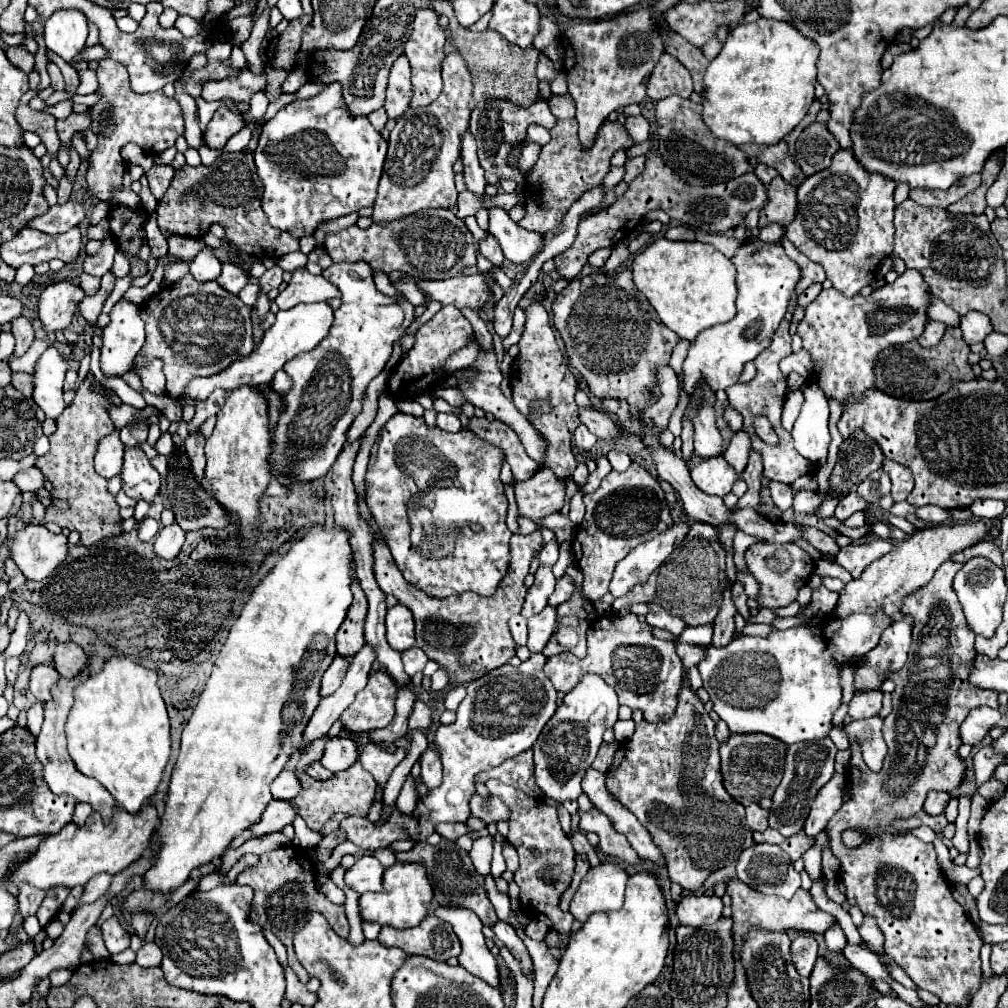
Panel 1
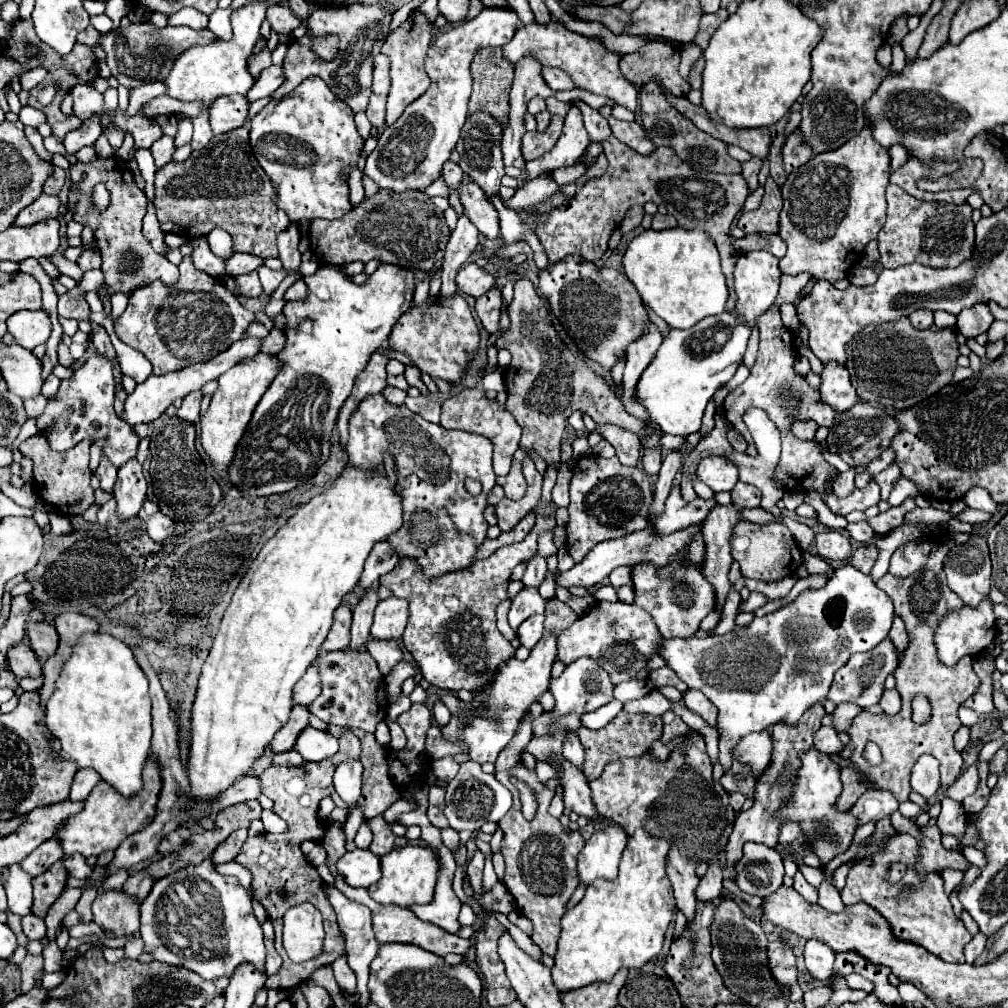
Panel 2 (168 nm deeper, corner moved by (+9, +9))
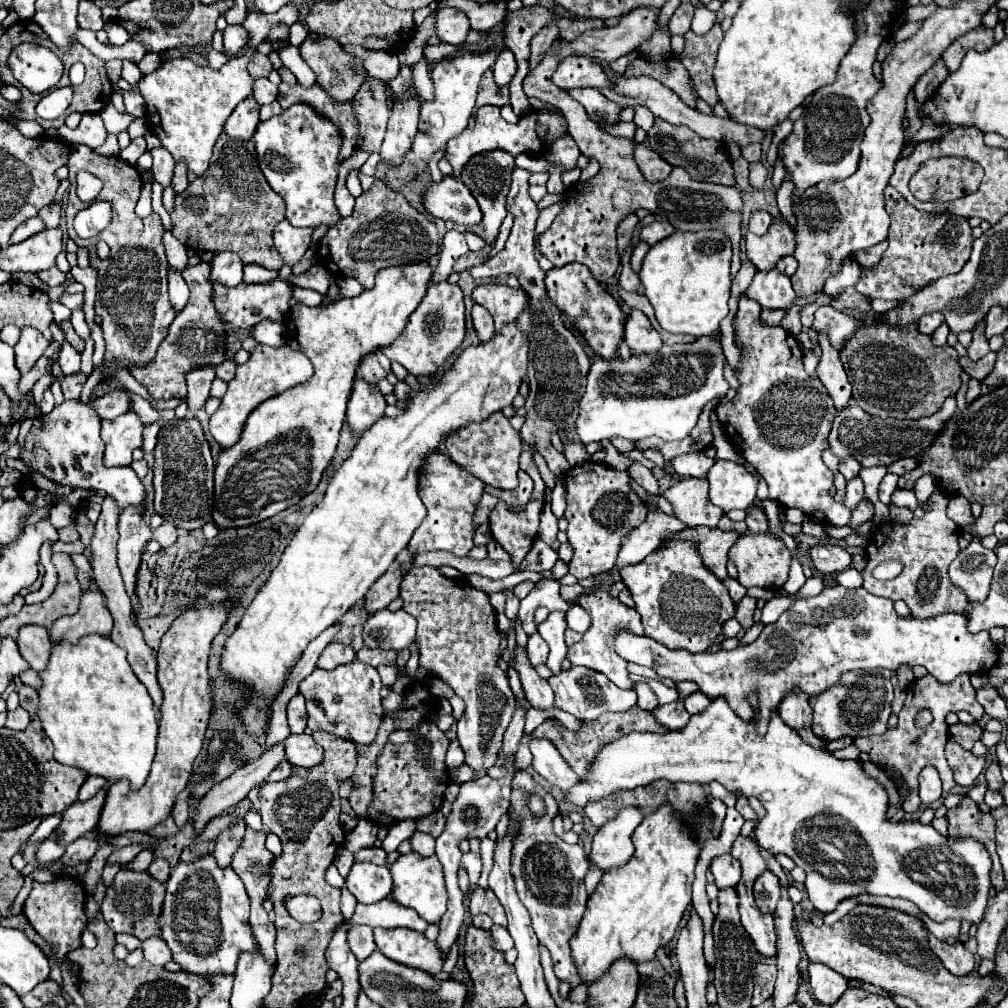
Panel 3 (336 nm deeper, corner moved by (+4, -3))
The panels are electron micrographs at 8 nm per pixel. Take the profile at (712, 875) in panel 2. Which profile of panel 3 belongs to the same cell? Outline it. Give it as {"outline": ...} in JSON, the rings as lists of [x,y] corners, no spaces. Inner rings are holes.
{"outline":[[[727,852],[727,854],[715,856],[715,860],[711,862],[711,872],[715,876],[717,888],[729,888],[739,882],[741,864]]]}

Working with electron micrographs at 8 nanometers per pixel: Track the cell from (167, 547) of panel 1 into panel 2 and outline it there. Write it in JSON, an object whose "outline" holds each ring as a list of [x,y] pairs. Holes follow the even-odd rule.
{"outline":[[[156,512],[152,514],[148,520],[146,520],[146,526],[148,526],[148,536],[154,540],[154,542],[164,542],[172,532],[174,532],[174,520],[168,518],[166,514],[162,512]]]}

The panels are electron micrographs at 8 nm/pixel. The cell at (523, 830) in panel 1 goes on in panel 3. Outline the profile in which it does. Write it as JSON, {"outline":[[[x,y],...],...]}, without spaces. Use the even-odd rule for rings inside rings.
{"outline":[[[517,772],[513,778],[513,792],[511,792],[511,810],[521,816],[521,832],[513,842],[513,854],[511,854],[511,874],[515,878],[515,888],[521,904],[527,908],[533,930],[541,944],[545,944],[551,952],[553,964],[555,964],[555,976],[569,984],[573,990],[583,982],[579,976],[569,940],[575,936],[579,928],[579,920],[583,918],[585,904],[587,904],[587,892],[583,884],[583,876],[589,868],[589,860],[579,844],[569,846],[559,836],[553,834],[551,820],[557,816],[557,802],[549,792],[545,792],[527,772]],[[537,794],[545,802],[545,816],[535,818],[529,810],[529,796]]]}

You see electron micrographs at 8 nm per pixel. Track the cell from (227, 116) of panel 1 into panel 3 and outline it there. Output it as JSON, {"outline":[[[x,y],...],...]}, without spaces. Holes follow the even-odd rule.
{"outline":[[[253,98],[243,100],[231,114],[231,118],[227,118],[225,122],[225,132],[233,138],[241,138],[241,140],[249,140],[259,124],[259,104]]]}

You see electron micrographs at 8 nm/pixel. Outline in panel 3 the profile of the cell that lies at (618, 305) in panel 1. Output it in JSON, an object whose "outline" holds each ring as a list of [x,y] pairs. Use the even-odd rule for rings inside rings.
{"outline":[[[577,262],[561,268],[551,268],[545,274],[545,286],[547,286],[549,298],[557,304],[557,308],[567,318],[571,318],[577,324],[579,332],[585,336],[589,346],[601,358],[609,360],[611,356],[617,354],[617,346],[623,340],[623,322],[627,320],[627,316],[621,312],[617,300],[605,290],[605,286],[593,278],[589,268]]]}

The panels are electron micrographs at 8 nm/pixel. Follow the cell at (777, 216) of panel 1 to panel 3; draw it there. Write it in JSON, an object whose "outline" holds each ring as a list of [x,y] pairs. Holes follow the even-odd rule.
{"outline":[[[773,222],[769,232],[763,236],[747,234],[747,256],[757,266],[759,272],[769,272],[777,266],[783,256],[791,256],[795,250],[795,236],[789,224]]]}

